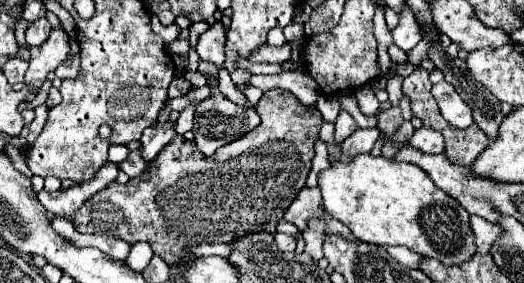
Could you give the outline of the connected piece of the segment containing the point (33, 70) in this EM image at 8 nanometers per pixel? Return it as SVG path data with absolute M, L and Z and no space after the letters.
M57 27L51 31L49 39L43 45L31 47L29 51L31 51L31 59L23 79L23 87L31 87L33 81L45 81L47 73L55 71L57 65L69 55L67 33L61 27Z

